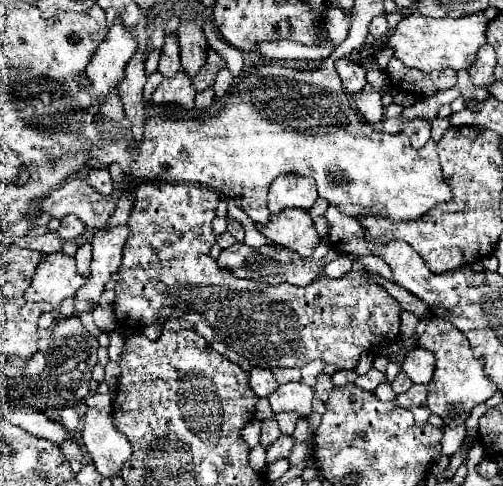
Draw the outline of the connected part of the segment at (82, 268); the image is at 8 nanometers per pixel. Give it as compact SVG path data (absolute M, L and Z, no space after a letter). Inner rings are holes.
M91 244L79 246L75 260L77 260L77 272L85 278L89 274L89 264L91 264Z

